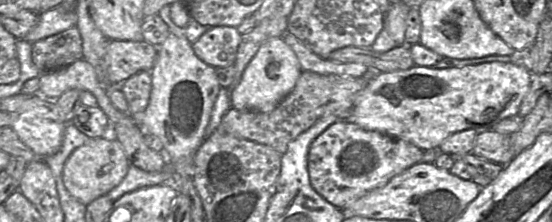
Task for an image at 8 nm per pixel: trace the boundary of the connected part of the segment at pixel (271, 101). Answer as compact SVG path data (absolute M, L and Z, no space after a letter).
M283 37L268 39L246 66L240 82L229 92L231 107L238 110L272 111L292 91L302 71L296 55L285 44Z

